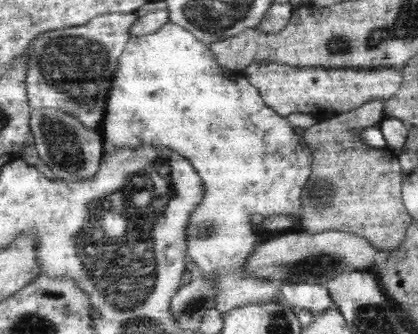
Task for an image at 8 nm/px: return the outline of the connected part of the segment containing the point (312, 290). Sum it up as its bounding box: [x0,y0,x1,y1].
[279,282,335,318]

